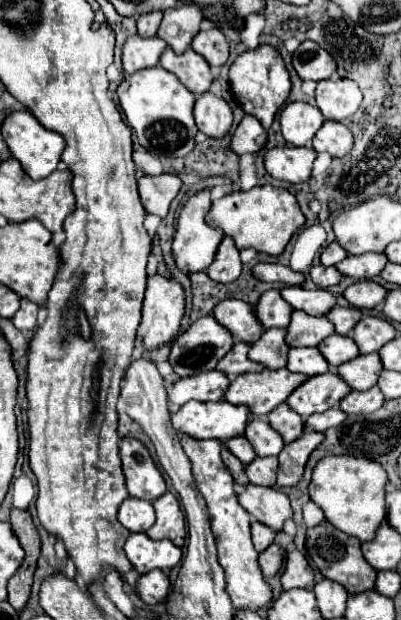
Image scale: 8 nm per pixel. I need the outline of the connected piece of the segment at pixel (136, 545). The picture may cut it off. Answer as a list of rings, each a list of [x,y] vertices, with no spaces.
[[[130,533],[124,551],[138,573],[148,573],[152,569],[168,571],[178,565],[182,549],[168,539],[152,541],[146,533]]]

